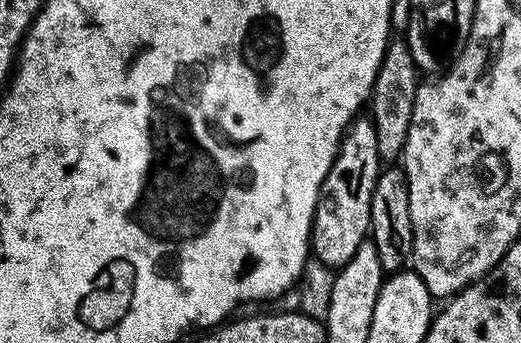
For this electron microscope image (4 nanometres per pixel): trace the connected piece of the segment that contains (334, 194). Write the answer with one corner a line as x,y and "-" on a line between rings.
361,114
348,126
340,140
340,149
320,187
320,197
312,215
310,252
320,264
339,270
354,258
358,246
369,239
372,227
374,186
382,171
375,126
367,115

